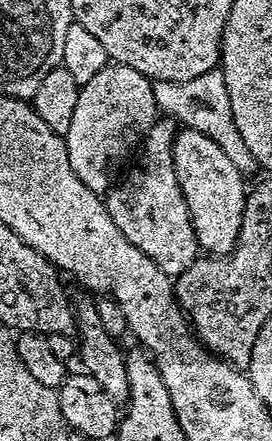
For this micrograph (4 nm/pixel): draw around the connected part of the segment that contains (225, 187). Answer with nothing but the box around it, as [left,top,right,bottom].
[173,129,249,260]

